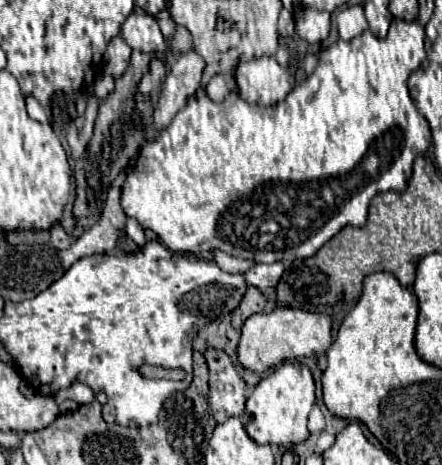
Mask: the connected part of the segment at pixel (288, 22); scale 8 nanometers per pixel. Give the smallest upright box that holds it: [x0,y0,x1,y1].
[280,9,294,35]

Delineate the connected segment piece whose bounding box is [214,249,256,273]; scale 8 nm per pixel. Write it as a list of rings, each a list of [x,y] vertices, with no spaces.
[[[220,249],[214,251],[214,261],[218,263],[222,271],[228,271],[228,273],[238,273],[238,271],[246,273],[246,269],[250,269],[256,263],[256,261],[242,261],[238,257],[230,257],[228,253],[222,253]]]

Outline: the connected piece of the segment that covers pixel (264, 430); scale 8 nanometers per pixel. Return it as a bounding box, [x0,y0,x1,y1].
[242,363,316,445]

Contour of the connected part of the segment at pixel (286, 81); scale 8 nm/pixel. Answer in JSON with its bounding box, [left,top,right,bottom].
[234,57,296,105]

